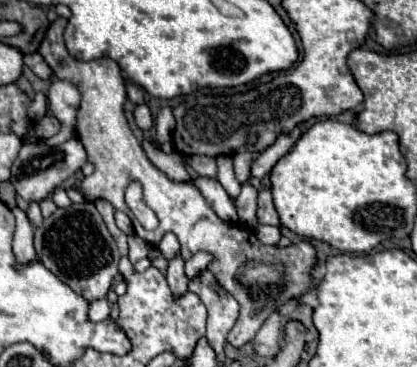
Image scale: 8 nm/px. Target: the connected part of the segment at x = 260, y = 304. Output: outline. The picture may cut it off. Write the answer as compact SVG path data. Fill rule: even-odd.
M58 17L38 53L48 61L48 65L54 69L54 75L58 79L66 79L74 83L82 95L82 103L78 109L78 125L76 133L78 139L82 141L88 161L94 163L96 171L88 177L84 177L80 185L80 193L86 201L94 203L98 199L110 201L118 211L124 211L132 223L134 231L138 237L142 237L148 245L158 245L164 233L174 233L182 245L182 257L188 261L192 255L198 251L210 253L214 259L208 263L208 271L216 277L216 281L238 301L240 305L240 317L232 331L228 333L228 343L236 349L244 347L250 343L262 323L268 319L272 311L276 311L276 299L282 295L284 285L286 285L286 267L282 263L266 263L266 261L254 261L254 259L244 259L244 257L256 257L252 255L252 249L260 247L256 235L252 229L244 225L228 225L226 221L220 221L212 207L204 201L200 191L190 183L190 181L170 181L166 173L156 169L150 159L146 157L140 141L134 137L126 115L124 115L124 103L126 103L126 83L122 79L120 67L116 61L102 57L98 61L78 61L72 59L66 51L64 45L64 29L66 29L66 19ZM132 181L140 181L144 187L144 203L156 213L160 225L156 231L146 231L132 215L132 211L126 207L124 201L124 191Z

